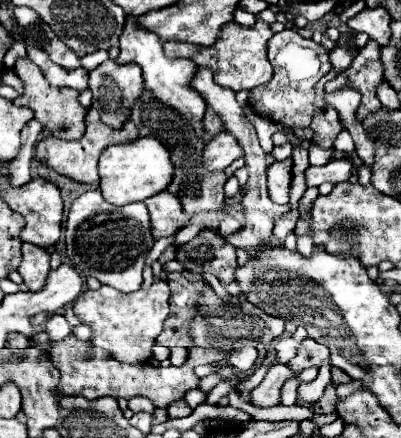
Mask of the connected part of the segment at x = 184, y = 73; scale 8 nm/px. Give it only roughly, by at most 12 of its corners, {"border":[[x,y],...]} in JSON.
{"border":[[128,18],[118,64],[138,64],[156,100],[204,134],[198,66],[170,60],[154,32]]}

